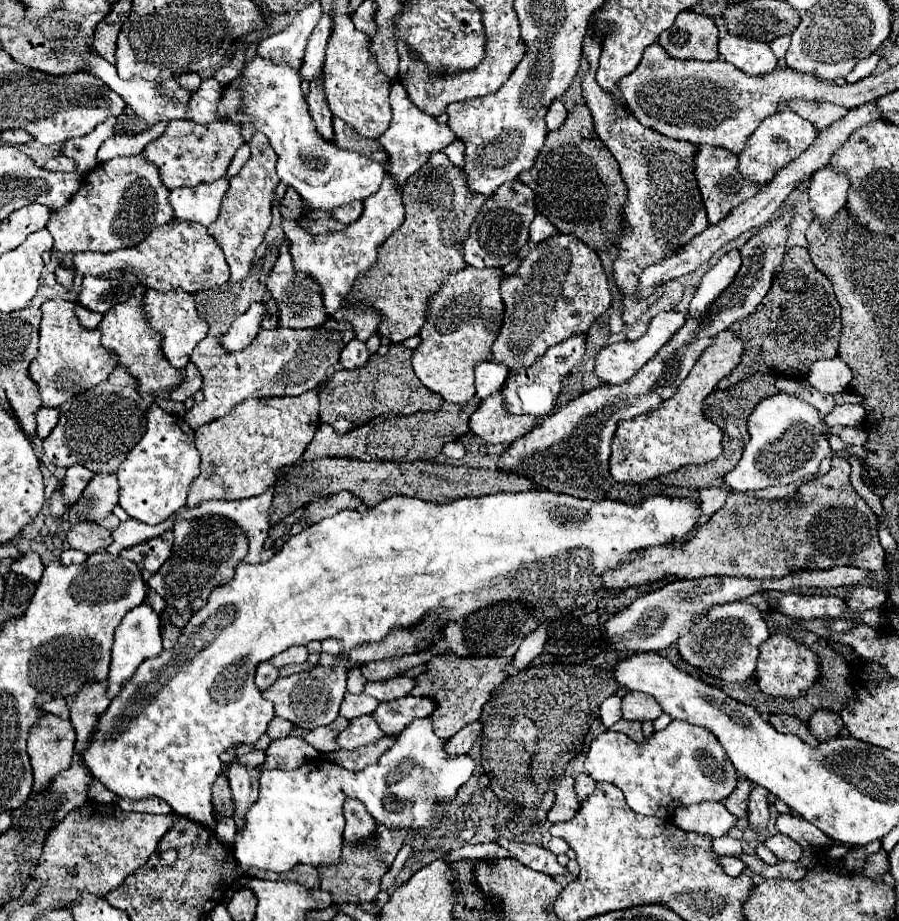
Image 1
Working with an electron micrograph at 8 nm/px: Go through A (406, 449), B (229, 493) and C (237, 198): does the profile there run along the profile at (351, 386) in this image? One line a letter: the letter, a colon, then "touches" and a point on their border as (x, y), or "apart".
A: touches (378, 416)
B: touches (318, 408)
C: apart

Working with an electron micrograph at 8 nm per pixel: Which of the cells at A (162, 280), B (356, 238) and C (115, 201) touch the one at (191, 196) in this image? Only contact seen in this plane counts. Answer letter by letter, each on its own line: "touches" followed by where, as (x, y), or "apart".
A: touches (190, 221)
B: apart
C: touches (170, 204)

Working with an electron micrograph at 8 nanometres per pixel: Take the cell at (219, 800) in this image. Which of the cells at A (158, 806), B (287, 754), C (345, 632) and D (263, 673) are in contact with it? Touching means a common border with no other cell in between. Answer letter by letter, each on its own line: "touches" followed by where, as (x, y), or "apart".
A: apart
B: apart
C: touches (210, 796)
D: apart

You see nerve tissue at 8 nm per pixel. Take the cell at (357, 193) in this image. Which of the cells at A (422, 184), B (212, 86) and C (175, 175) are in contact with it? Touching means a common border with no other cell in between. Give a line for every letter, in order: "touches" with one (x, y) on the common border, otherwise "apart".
A: apart
B: touches (219, 102)
C: touches (238, 125)

